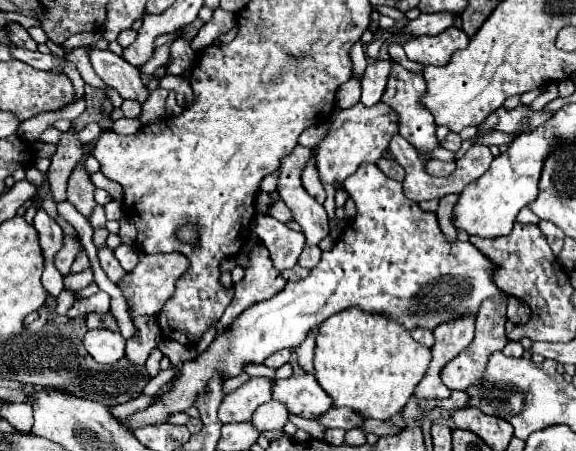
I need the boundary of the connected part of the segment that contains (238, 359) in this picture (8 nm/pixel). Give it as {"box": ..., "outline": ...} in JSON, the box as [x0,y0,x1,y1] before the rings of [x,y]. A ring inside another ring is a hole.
{"box":[119,164,505,432],"outline":[[[361,164],[361,168],[343,182],[343,188],[347,190],[347,194],[353,198],[357,206],[355,222],[351,222],[345,228],[343,236],[335,242],[331,250],[323,252],[321,262],[311,270],[311,274],[305,280],[287,282],[287,286],[275,296],[249,306],[241,316],[237,316],[231,322],[229,328],[225,328],[225,332],[221,332],[209,344],[209,348],[203,354],[199,354],[193,360],[187,360],[181,366],[181,374],[169,382],[171,386],[167,392],[163,392],[147,408],[137,410],[127,418],[121,418],[119,422],[123,422],[125,428],[133,432],[137,428],[165,424],[169,416],[177,412],[185,412],[187,408],[195,406],[197,396],[207,390],[207,384],[213,376],[233,378],[243,374],[245,368],[251,364],[263,364],[265,358],[269,358],[277,350],[297,348],[313,328],[321,326],[329,316],[343,312],[347,308],[357,306],[367,314],[379,314],[391,318],[397,324],[405,326],[407,330],[413,328],[435,330],[439,324],[457,318],[467,318],[467,316],[475,318],[479,304],[483,300],[501,302],[505,298],[505,292],[499,292],[499,288],[495,288],[495,280],[491,280],[491,272],[495,272],[495,268],[491,268],[491,260],[487,260],[487,256],[483,256],[471,242],[447,240],[439,228],[437,214],[435,212],[429,214],[421,210],[417,202],[409,200],[403,194],[401,182],[387,178],[375,164]]]}

